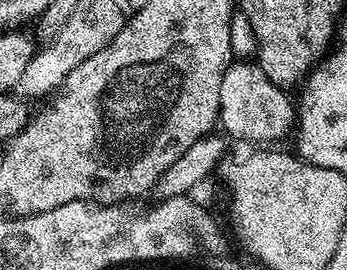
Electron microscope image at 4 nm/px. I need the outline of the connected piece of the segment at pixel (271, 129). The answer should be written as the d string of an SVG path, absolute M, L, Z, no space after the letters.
M233 62L222 77L219 126L224 126L223 130L229 136L232 134L236 139L264 143L260 145L275 144L272 143L275 139L284 139L287 135L289 138L293 134L298 111L294 106L293 96L291 99L288 95L291 94L285 88L274 85L274 81L270 81L270 77L266 77L266 73L262 73L255 62Z

